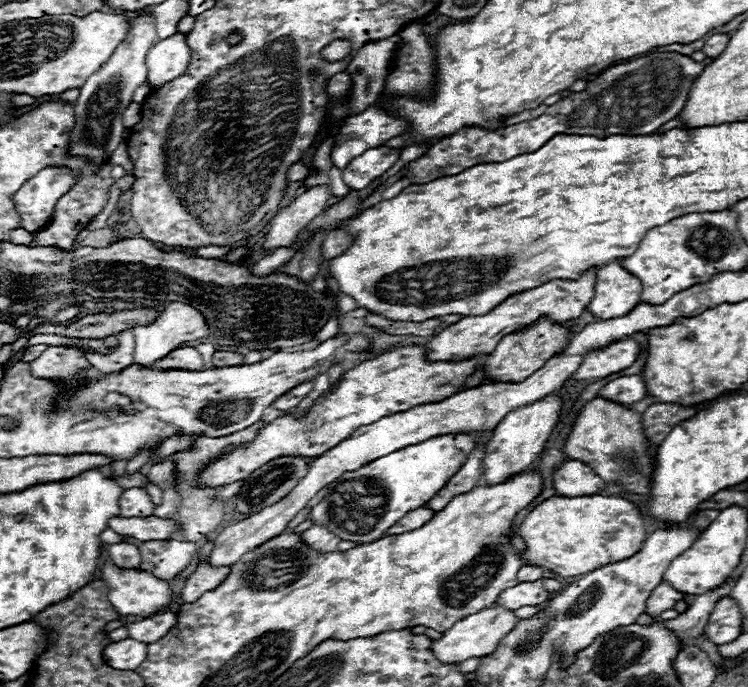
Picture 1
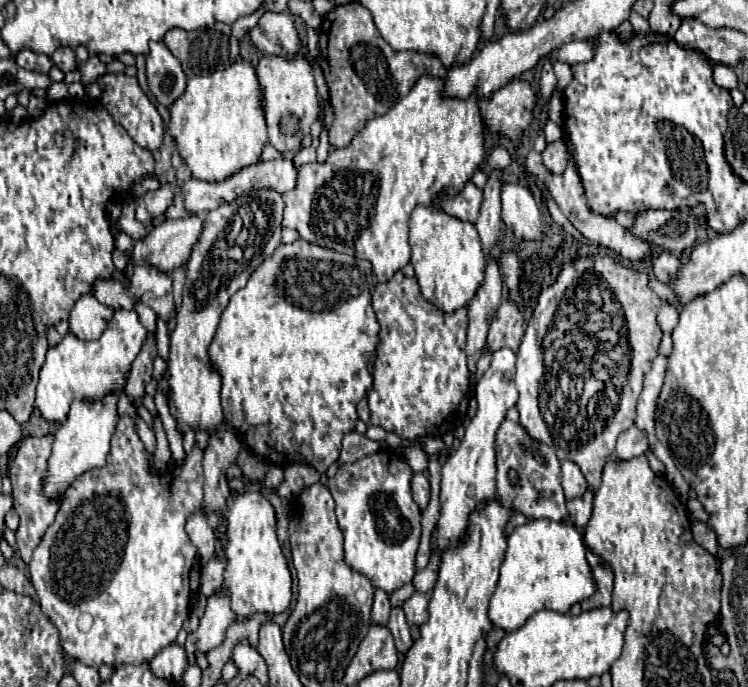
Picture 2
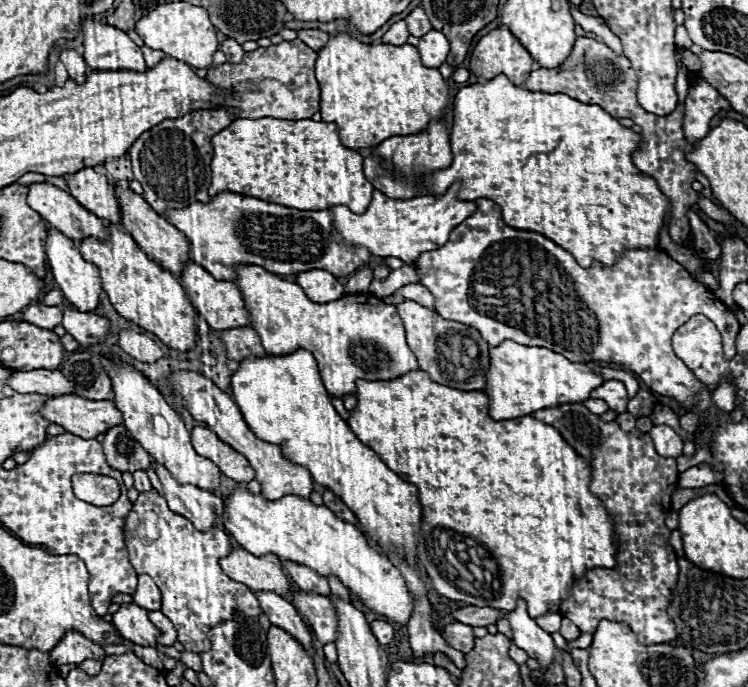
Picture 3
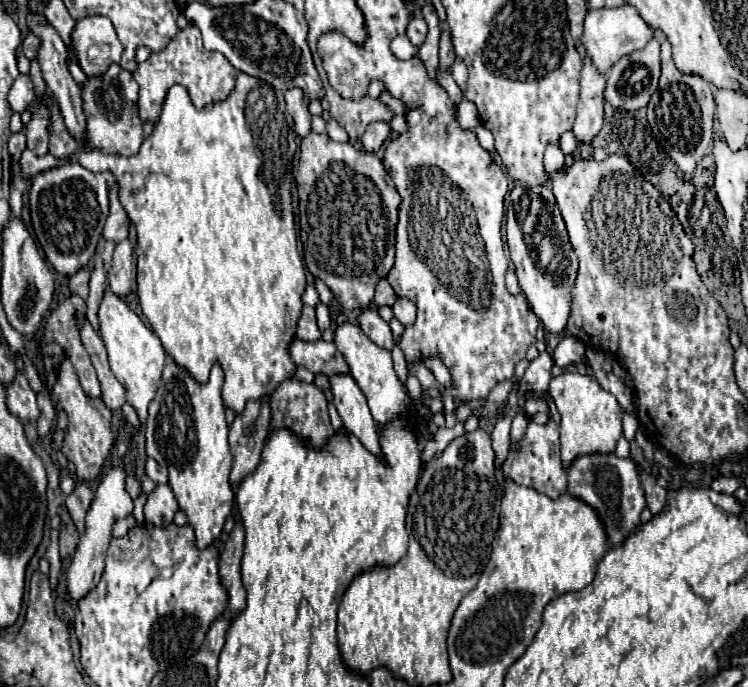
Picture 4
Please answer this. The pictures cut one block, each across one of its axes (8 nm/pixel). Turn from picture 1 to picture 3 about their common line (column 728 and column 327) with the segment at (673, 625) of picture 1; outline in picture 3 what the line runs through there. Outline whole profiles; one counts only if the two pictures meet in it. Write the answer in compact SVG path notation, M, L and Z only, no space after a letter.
M282 560L282 566L286 570L286 574L296 582L296 586L300 590L316 590L318 594L328 594L330 588L328 588L328 580L326 576L318 574L316 570L304 566L304 564L296 564L296 562L290 562L290 560Z

